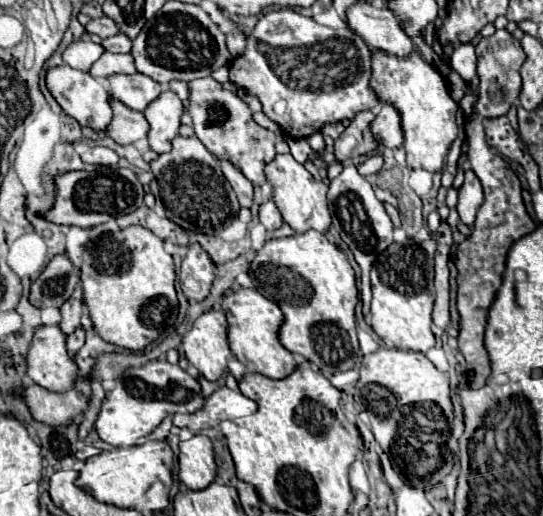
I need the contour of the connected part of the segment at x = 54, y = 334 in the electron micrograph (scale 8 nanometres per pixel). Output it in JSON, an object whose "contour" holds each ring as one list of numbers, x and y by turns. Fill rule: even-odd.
{"contour":[[38,326,34,330,34,338,26,354,26,364,28,364,28,376,38,386,52,392,64,392,64,388,72,388,72,380,76,378,78,372,74,360,70,360,66,352,66,336,60,332,58,326]]}

